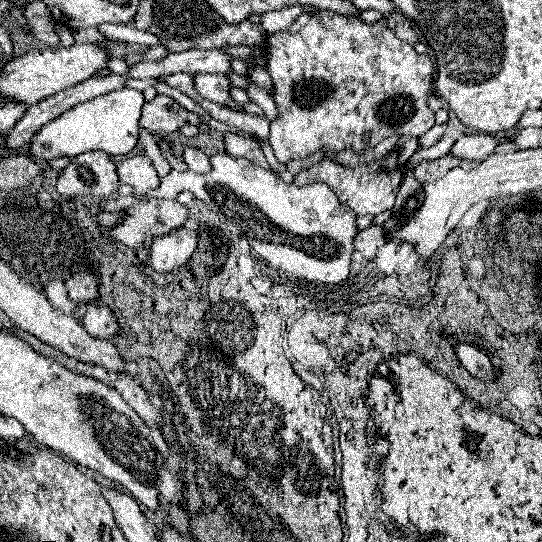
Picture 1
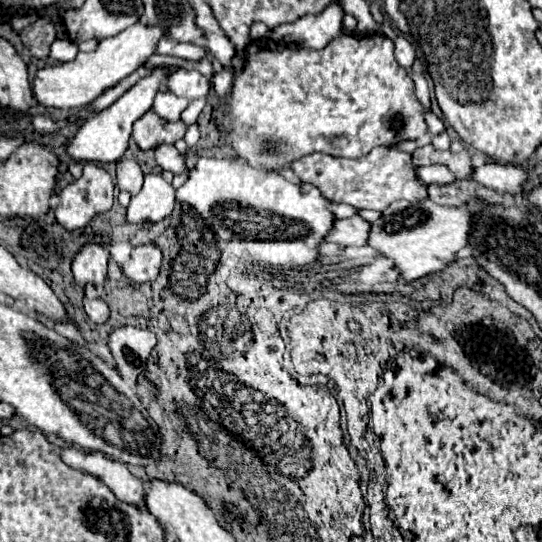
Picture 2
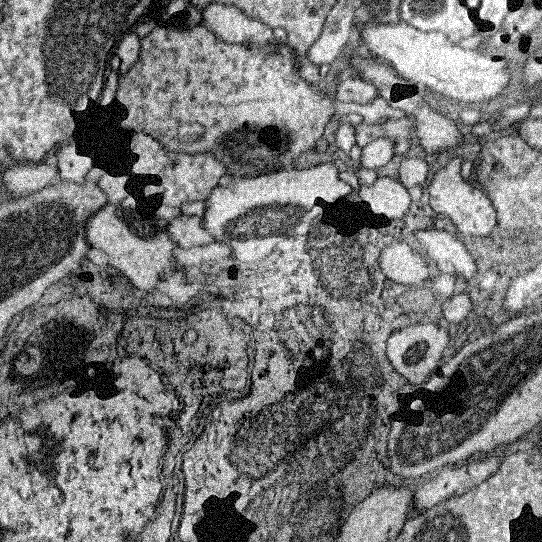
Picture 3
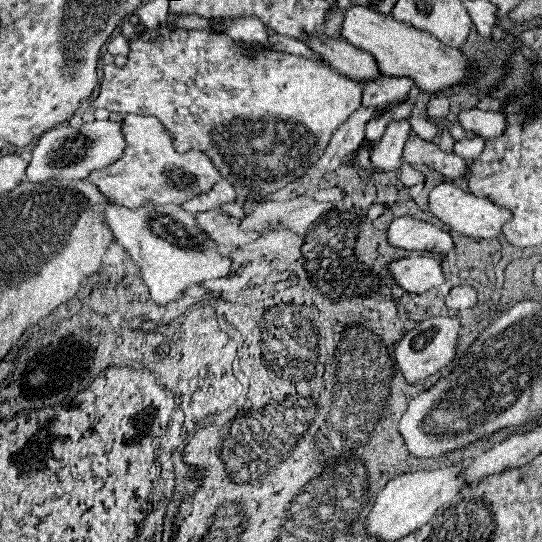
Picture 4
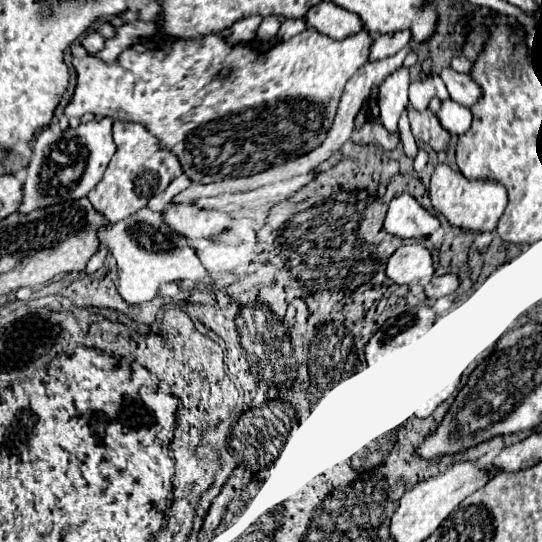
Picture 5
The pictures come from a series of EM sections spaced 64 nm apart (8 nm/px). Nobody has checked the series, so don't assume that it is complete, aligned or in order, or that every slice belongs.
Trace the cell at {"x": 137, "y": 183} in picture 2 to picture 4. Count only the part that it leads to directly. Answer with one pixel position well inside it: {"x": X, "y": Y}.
{"x": 410, "y": 178}

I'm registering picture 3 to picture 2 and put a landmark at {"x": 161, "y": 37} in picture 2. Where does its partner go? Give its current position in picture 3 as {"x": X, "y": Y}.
{"x": 381, "y": 43}

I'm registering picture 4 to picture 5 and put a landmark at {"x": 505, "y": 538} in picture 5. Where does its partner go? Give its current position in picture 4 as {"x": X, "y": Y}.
{"x": 512, "y": 527}

